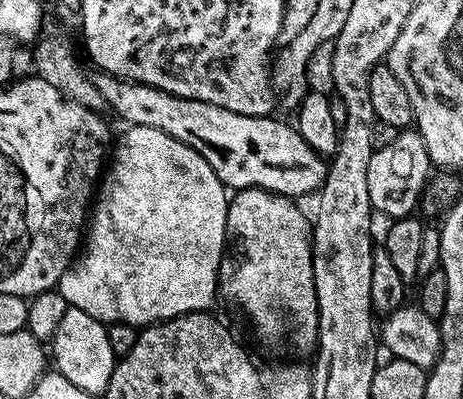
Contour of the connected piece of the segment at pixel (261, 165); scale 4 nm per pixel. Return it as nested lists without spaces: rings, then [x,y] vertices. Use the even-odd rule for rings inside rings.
[[[127,80],[118,83],[119,90],[110,91],[109,102],[119,109],[127,126],[144,126],[157,128],[177,140],[181,144],[189,144],[205,161],[213,172],[222,180],[223,185],[232,191],[248,190],[254,186],[259,190],[268,190],[274,194],[284,194],[292,200],[302,199],[302,194],[314,195],[322,186],[327,175],[328,163],[324,155],[319,154],[299,135],[298,129],[287,122],[282,122],[279,116],[241,116],[241,112],[231,112],[229,108],[221,108],[217,104],[209,104],[205,100],[182,98],[176,94],[155,88],[144,82],[130,82]]]

